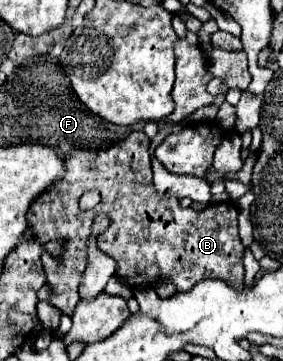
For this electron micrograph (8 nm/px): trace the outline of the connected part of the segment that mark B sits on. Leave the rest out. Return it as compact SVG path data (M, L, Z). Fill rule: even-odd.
M138 130L132 132L124 142L118 142L116 146L100 152L90 150L72 150L64 162L66 162L66 174L64 182L56 186L56 190L48 190L44 194L42 202L32 206L32 230L36 232L36 238L46 242L64 242L64 250L60 258L52 254L42 254L42 264L48 276L48 284L54 288L56 296L50 298L50 304L60 308L64 314L68 314L68 308L76 306L76 286L80 282L80 276L86 268L86 240L92 234L92 224L98 214L106 214L110 218L110 226L98 236L98 248L112 256L118 262L116 274L126 280L126 284L136 290L138 286L150 286L160 278L170 278L178 290L188 290L188 286L194 286L196 282L204 278L224 278L226 282L244 282L244 244L238 234L238 208L234 202L222 202L222 204L210 204L202 212L196 212L192 208L180 208L178 198L174 196L158 196L152 184L152 168L150 168L150 154L148 154L150 138ZM86 190L98 190L102 200L94 210L80 212L78 200Z

